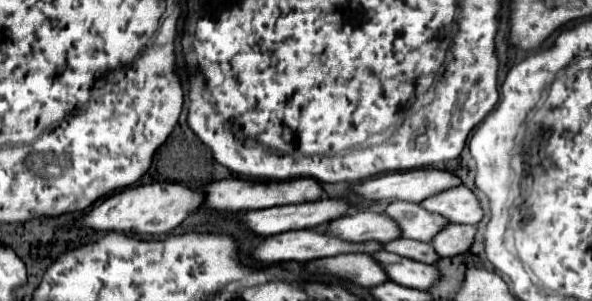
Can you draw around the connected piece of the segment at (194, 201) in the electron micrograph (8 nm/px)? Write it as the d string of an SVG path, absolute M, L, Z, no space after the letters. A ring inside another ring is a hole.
M153 182L145 186L131 186L115 192L107 200L95 204L89 214L85 214L77 226L87 226L93 230L119 230L127 234L167 234L177 228L191 212L195 212L205 202L205 194L201 190L187 188L175 182Z

